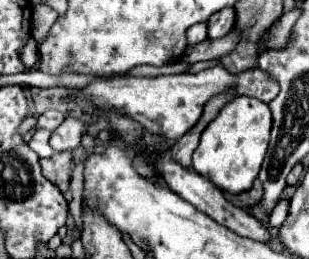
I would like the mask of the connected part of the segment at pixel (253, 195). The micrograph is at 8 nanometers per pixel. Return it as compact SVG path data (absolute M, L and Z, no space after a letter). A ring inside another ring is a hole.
M257 179L257 181L253 181L253 187L249 189L249 191L245 191L245 193L237 193L241 199L245 199L243 201L243 205L245 207L241 207L241 209L249 209L249 205L255 205L259 199L261 199L261 195L263 195L263 187L261 187L261 181Z

